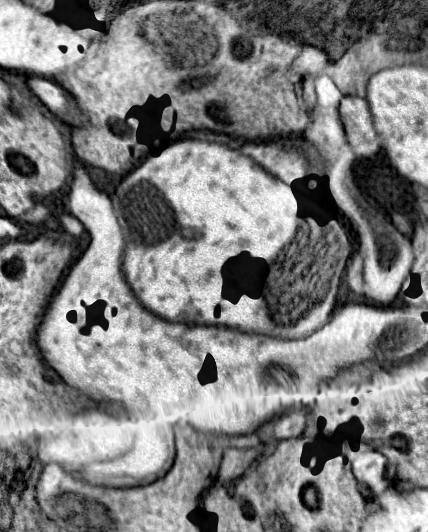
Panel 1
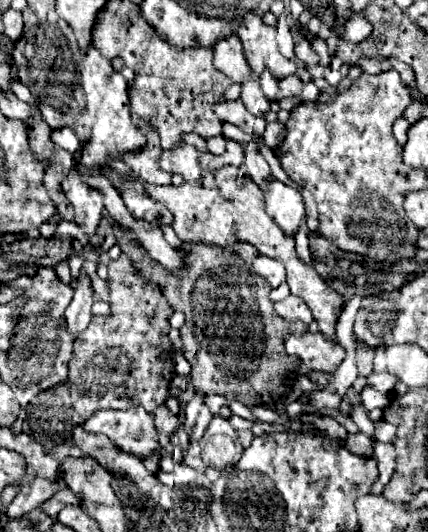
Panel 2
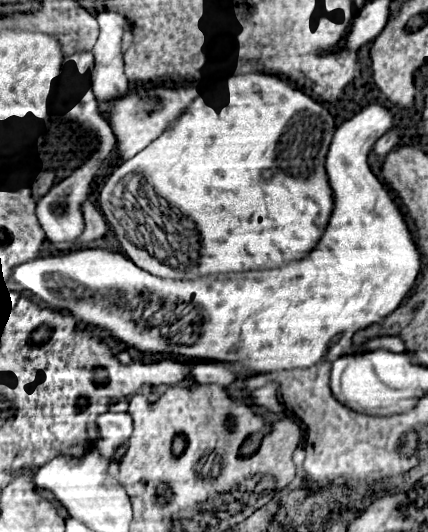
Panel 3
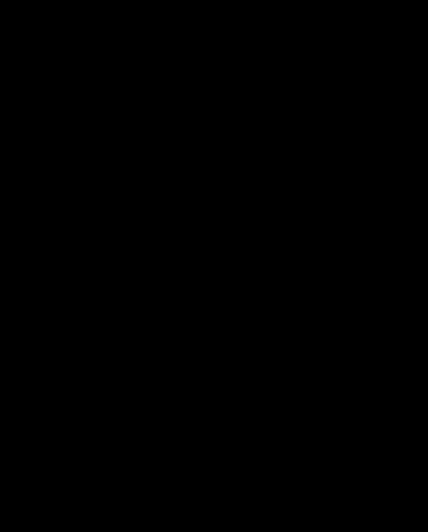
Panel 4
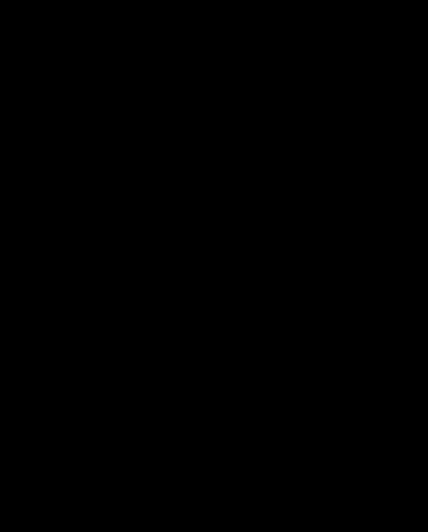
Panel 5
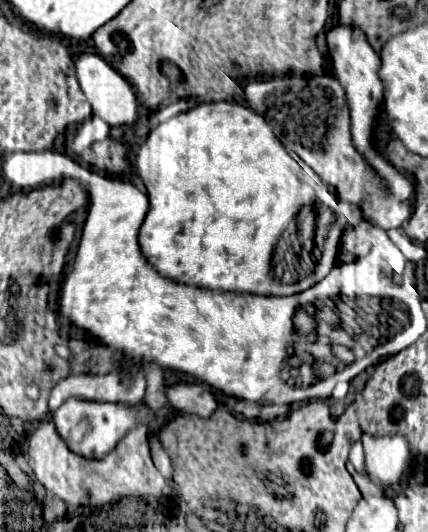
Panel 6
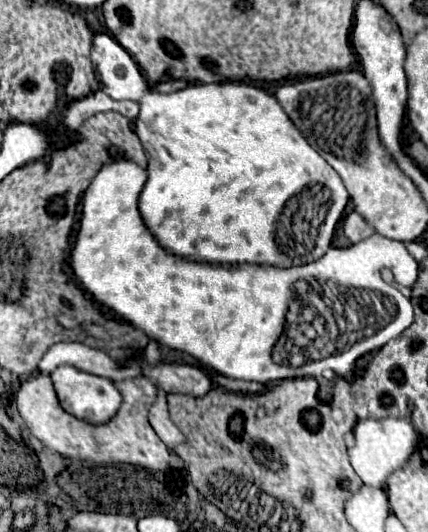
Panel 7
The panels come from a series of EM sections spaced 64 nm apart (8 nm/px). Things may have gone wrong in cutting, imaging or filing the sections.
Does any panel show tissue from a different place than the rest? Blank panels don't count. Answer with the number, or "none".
2

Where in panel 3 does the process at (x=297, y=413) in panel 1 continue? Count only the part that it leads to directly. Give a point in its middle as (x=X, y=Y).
(x=208, y=373)

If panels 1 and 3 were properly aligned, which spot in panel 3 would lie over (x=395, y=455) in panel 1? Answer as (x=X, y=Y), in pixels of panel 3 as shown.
(x=86, y=417)

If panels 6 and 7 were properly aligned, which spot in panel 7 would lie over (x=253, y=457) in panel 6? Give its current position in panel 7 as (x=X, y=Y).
(x=247, y=432)

